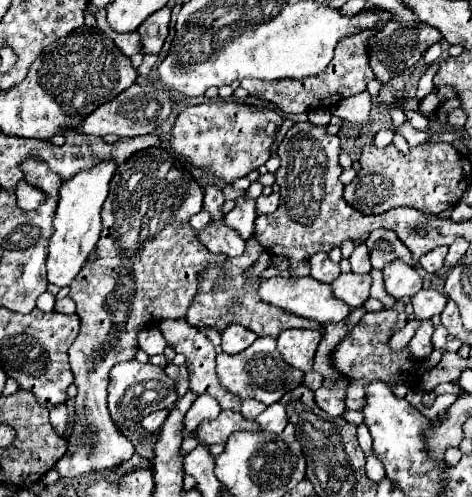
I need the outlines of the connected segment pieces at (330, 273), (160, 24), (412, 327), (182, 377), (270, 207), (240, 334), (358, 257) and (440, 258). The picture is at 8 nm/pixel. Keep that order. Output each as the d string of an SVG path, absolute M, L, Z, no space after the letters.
M316 252L312 258L310 258L310 276L318 282L332 282L338 274L340 274L340 266L334 264L328 254L324 252Z
M170 6L160 8L144 24L140 24L138 34L142 40L144 54L158 54L160 52L160 48L168 36L168 24L170 24Z
M410 318L410 320L408 320L408 324L406 324L404 328L396 330L396 332L392 334L392 338L390 338L390 348L392 348L392 350L402 350L404 346L408 346L410 338L414 336L414 332L416 332L416 328L420 327L420 324L420 320Z
M168 364L164 370L166 370L166 374L176 382L178 398L182 398L182 396L188 392L188 372L186 372L186 366L174 366L174 364Z
M277 192L265 196L261 195L256 199L256 212L261 215L264 212L274 212L280 205L280 195Z
M232 324L222 330L222 350L226 354L238 354L246 350L258 336L240 324Z
M358 244L350 256L350 264L352 264L352 272L356 274L370 274L372 266L370 266L370 256L368 256L368 248L364 244Z
M440 246L440 248L436 248L436 250L428 252L428 254L424 254L424 256L420 258L420 266L422 266L426 272L436 274L436 272L444 266L446 252L448 252L448 248L446 248L446 246Z

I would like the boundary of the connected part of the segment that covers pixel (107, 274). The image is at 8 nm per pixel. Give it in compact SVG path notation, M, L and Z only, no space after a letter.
M146 148L144 152L136 152L136 156L130 156L116 168L110 180L108 198L102 206L102 232L96 244L96 258L86 260L76 280L72 280L68 294L68 298L76 302L76 314L80 318L80 332L68 350L78 394L74 404L76 416L68 436L68 452L54 466L62 478L74 478L92 470L112 468L132 456L132 442L118 430L106 408L108 372L114 364L132 360L136 356L136 334L140 334L140 328L158 324L164 318L186 318L186 312L196 298L200 274L204 268L212 264L224 264L228 260L226 256L212 254L208 248L200 246L192 226L188 224L190 216L202 210L202 198L204 190L196 184L184 164L162 148Z

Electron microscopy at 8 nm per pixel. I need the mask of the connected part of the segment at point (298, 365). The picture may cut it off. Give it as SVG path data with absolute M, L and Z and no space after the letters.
M284 330L278 336L278 352L292 368L310 372L320 340L318 330Z

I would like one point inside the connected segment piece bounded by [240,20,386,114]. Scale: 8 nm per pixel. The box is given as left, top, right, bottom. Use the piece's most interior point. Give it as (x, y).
(349, 72)

